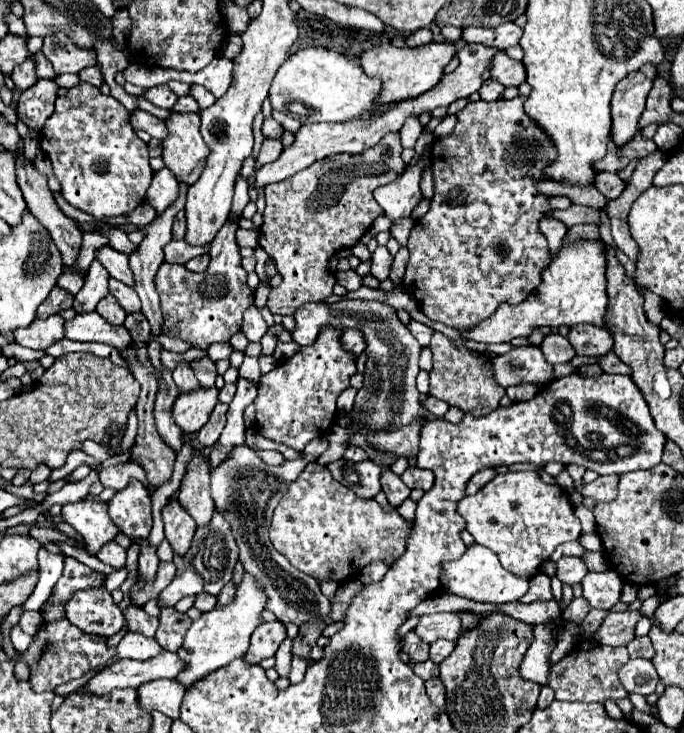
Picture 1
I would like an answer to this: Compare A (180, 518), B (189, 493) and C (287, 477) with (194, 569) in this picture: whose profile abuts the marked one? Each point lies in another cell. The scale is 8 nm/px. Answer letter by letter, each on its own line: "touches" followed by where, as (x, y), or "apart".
A: touches (190, 544)
B: touches (208, 522)
C: touches (230, 531)

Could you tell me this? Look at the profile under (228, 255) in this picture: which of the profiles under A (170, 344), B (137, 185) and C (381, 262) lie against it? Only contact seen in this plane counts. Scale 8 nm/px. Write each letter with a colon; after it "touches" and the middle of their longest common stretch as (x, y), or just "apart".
A: touches (178, 338)
B: apart
C: apart

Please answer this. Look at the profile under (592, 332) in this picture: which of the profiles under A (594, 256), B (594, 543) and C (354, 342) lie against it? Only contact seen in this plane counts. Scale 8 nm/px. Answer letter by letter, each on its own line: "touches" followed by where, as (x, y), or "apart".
A: touches (589, 324)
B: apart
C: apart

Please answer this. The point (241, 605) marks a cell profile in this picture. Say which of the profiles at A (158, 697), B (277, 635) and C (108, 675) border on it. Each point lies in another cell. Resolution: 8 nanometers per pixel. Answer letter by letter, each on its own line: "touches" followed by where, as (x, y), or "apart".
A: touches (180, 684)
B: touches (249, 639)
C: touches (183, 664)

